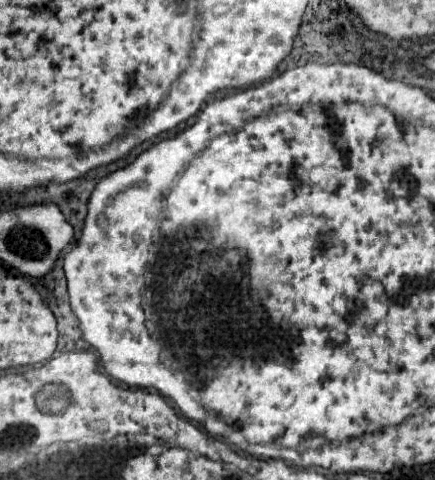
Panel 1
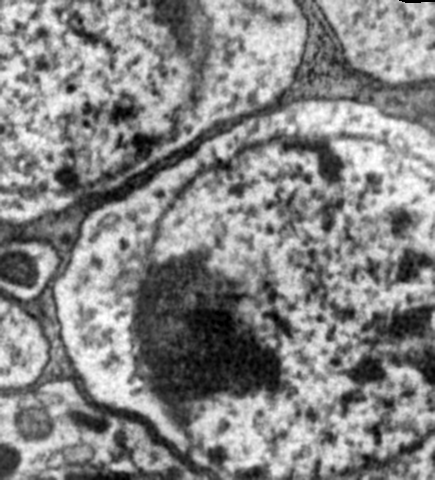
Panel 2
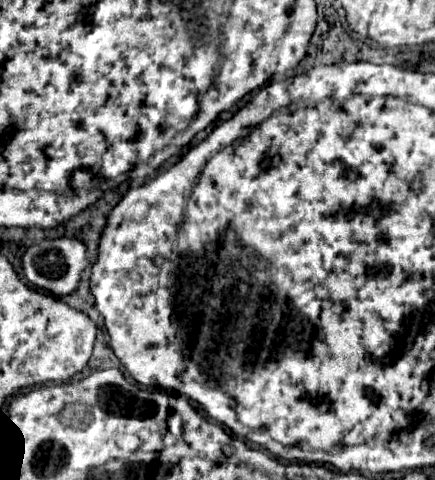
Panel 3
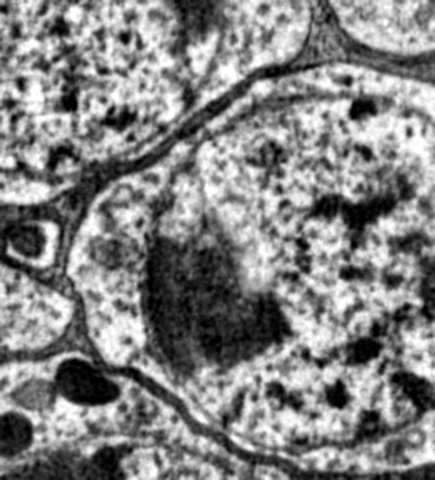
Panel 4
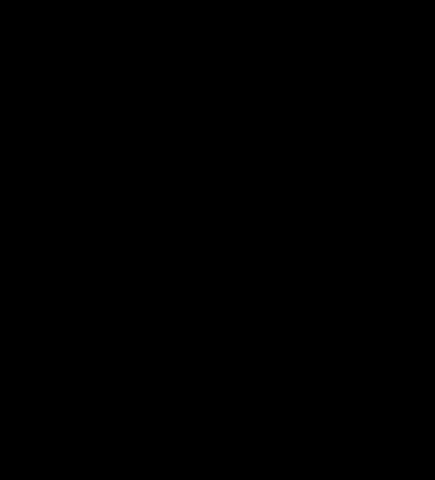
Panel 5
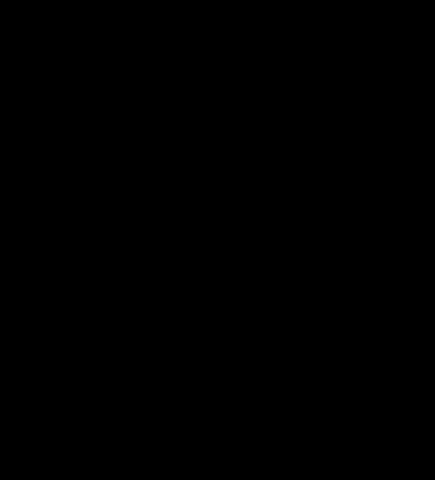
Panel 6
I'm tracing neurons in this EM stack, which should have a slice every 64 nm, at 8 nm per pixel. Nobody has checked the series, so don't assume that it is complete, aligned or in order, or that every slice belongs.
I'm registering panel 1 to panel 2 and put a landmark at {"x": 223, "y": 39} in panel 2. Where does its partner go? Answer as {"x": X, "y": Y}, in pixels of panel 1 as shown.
{"x": 226, "y": 6}

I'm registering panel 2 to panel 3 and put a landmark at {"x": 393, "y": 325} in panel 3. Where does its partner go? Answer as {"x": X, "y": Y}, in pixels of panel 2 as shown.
{"x": 351, "y": 365}

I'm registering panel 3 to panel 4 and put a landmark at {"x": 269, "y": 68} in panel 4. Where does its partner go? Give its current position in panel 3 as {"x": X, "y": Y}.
{"x": 278, "y": 73}

